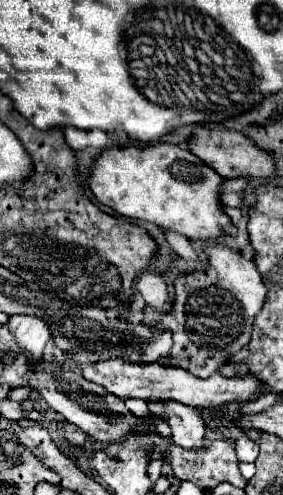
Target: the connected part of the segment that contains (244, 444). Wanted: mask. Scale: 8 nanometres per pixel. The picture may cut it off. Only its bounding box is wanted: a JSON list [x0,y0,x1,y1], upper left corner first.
[236,436,258,462]

